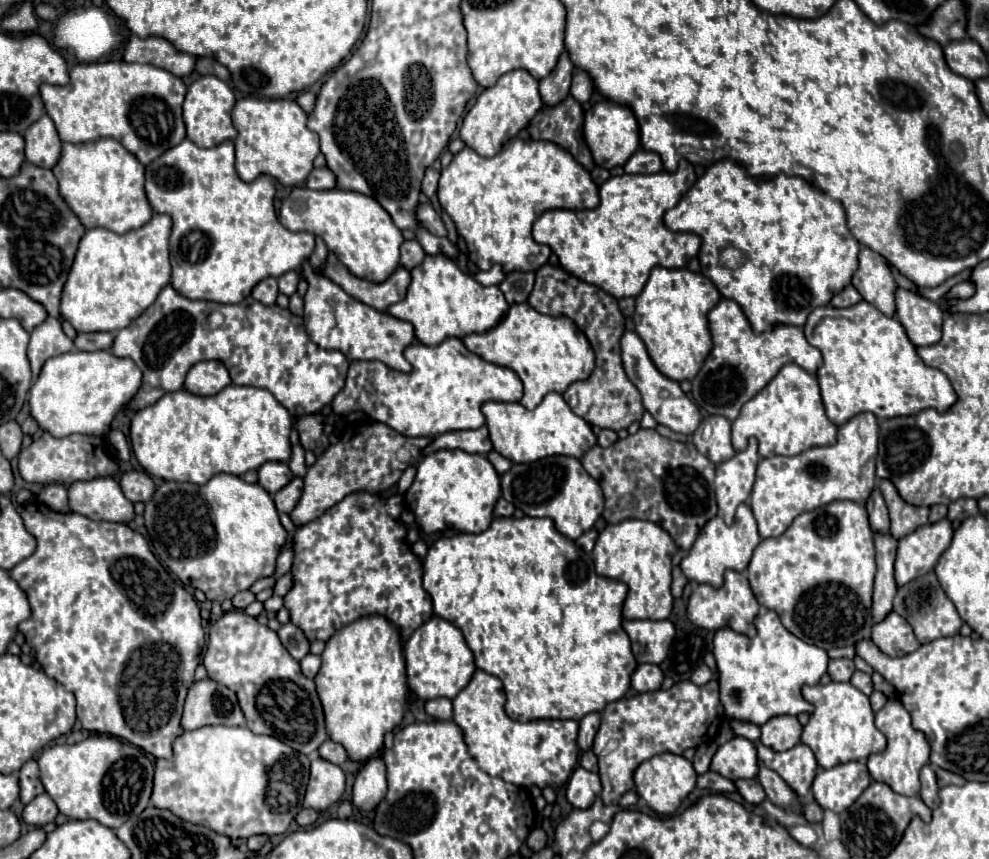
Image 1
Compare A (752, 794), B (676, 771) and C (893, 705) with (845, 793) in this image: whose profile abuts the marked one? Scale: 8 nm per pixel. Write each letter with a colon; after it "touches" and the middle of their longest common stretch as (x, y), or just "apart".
A: apart
B: apart
C: touches (868, 770)

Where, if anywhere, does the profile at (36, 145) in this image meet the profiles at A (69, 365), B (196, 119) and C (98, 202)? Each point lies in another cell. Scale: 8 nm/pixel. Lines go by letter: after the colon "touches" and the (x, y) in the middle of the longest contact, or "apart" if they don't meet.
A: apart
B: apart
C: touches (59, 156)

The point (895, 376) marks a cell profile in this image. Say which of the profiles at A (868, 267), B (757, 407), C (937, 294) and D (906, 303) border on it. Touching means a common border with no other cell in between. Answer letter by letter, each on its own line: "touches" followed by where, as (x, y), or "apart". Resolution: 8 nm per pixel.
A: touches (877, 308)
B: touches (823, 402)
C: apart
D: touches (905, 331)

